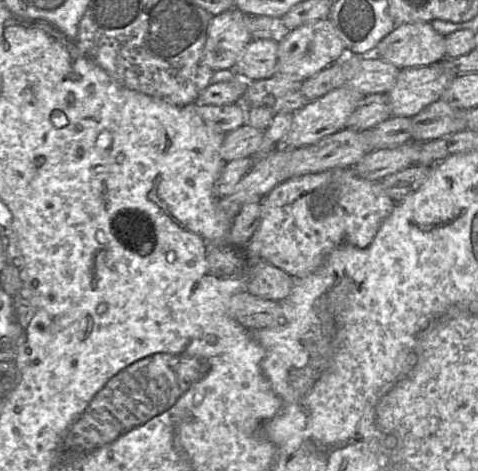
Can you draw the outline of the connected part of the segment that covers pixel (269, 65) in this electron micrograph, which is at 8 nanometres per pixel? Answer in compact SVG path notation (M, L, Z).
M269 39L252 40L234 70L247 82L270 78L276 74L277 53L278 42Z

